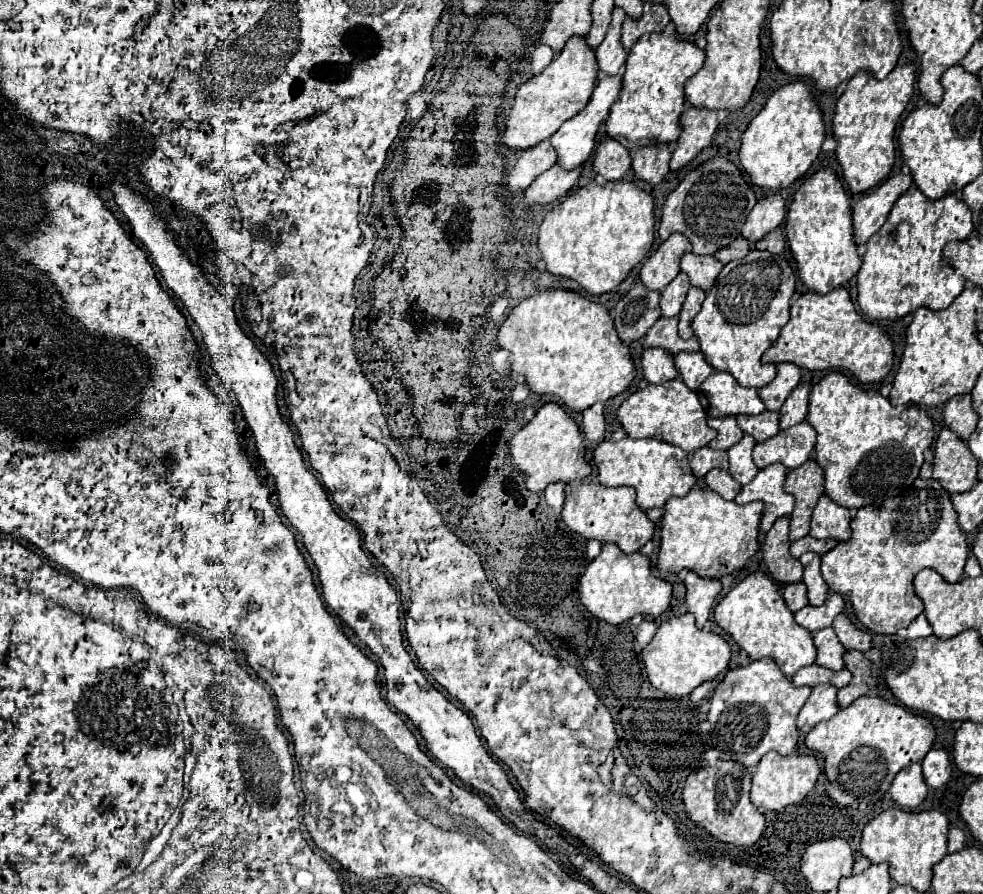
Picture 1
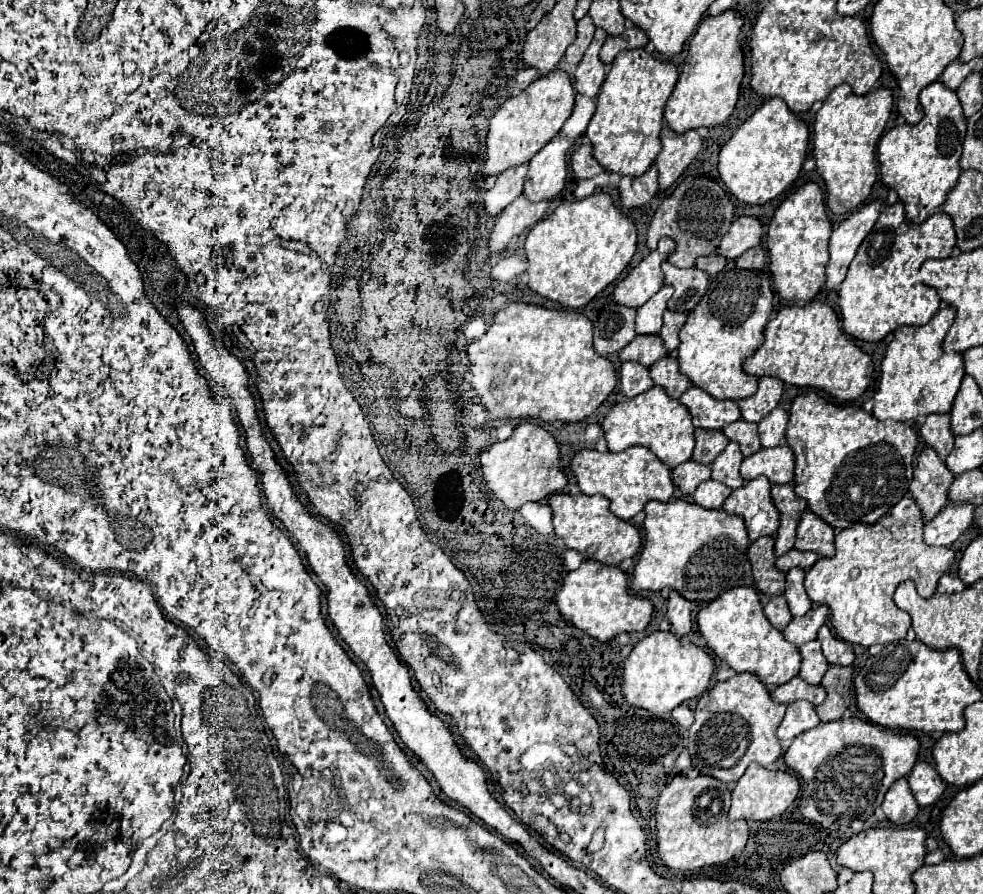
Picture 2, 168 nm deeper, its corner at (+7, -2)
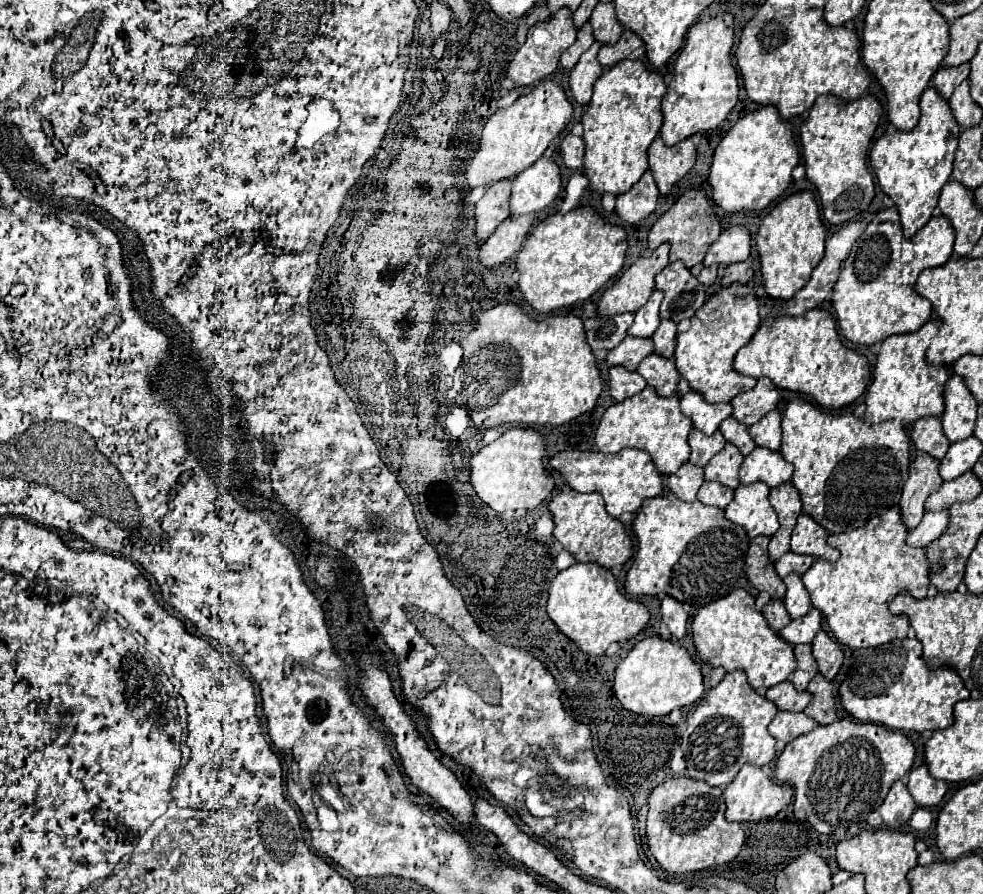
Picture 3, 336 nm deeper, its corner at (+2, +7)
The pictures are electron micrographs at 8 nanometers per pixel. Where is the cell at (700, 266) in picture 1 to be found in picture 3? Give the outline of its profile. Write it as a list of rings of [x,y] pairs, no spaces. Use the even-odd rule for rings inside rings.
[[[674,261],[656,275],[656,289],[662,289],[664,301],[660,317],[676,323],[690,319],[706,301],[706,287],[692,275],[684,261]]]

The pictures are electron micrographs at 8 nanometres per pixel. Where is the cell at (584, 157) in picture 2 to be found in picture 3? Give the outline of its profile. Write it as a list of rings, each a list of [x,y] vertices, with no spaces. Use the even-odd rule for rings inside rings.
[[[566,135],[562,139],[562,143],[560,143],[560,149],[562,149],[562,155],[564,155],[566,167],[570,167],[574,171],[582,171],[584,169],[584,151],[586,151],[586,145],[584,145],[582,137]]]

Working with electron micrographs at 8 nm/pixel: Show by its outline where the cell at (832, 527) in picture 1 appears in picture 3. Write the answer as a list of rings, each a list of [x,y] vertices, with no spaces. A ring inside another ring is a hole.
[[[802,513],[798,517],[794,531],[792,531],[790,551],[822,557],[828,561],[836,561],[840,557],[840,553],[838,553],[838,549],[830,547],[826,543],[826,539],[828,539],[828,531],[822,525],[818,525],[814,521],[814,517],[810,517],[808,513]]]

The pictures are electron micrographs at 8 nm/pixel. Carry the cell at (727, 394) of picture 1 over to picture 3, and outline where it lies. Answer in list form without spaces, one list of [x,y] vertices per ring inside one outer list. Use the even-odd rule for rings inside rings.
[[[686,391],[682,395],[682,413],[686,413],[694,427],[706,435],[712,435],[718,425],[732,415],[732,411],[730,403],[708,403],[700,393]]]

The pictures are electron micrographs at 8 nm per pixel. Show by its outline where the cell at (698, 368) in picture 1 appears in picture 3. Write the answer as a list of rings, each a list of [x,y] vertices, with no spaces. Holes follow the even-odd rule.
[[[652,353],[642,361],[642,365],[638,365],[636,371],[646,379],[648,385],[658,389],[658,393],[662,397],[670,397],[678,391],[680,373],[676,371],[672,359],[666,359],[666,357]]]

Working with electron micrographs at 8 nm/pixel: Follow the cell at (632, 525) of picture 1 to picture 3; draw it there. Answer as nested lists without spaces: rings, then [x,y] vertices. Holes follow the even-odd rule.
[[[574,489],[560,491],[552,497],[548,509],[556,525],[554,537],[564,545],[566,551],[570,551],[576,557],[576,561],[594,561],[598,565],[604,565],[606,569],[612,569],[614,565],[626,563],[634,555],[632,537],[628,535],[622,521],[606,513],[600,493],[578,493]]]

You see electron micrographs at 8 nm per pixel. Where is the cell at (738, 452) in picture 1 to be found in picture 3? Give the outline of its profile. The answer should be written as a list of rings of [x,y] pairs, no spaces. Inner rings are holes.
[[[730,443],[724,445],[722,451],[718,451],[710,463],[704,467],[704,475],[710,481],[720,481],[722,485],[736,489],[740,483],[738,471],[740,471],[740,463],[742,463],[744,455]]]

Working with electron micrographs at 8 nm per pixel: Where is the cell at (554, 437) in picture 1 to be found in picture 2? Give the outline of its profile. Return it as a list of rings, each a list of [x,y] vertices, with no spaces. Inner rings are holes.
[[[521,422],[505,442],[489,446],[481,454],[481,472],[493,496],[507,510],[519,510],[527,502],[539,502],[545,496],[561,494],[567,486],[567,476],[559,466],[557,442],[535,422]]]

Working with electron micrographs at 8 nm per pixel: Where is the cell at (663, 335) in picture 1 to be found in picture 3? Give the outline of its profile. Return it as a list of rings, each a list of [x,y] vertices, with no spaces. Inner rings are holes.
[[[628,335],[618,347],[614,347],[608,353],[608,367],[612,365],[624,365],[626,369],[634,371],[644,357],[648,357],[654,349],[654,341],[652,339],[642,339],[642,337],[632,337]]]

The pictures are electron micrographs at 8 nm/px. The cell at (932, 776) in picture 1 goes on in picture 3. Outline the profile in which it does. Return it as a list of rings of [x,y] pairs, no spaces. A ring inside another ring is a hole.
[[[920,765],[916,769],[912,769],[910,777],[908,777],[908,791],[912,793],[914,801],[920,807],[934,807],[942,801],[942,797],[946,795],[948,783],[942,779],[934,779],[928,771],[928,765]]]

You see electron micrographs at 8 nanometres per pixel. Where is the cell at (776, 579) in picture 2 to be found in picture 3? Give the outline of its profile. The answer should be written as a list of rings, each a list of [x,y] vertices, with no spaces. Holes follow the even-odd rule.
[[[766,535],[752,539],[746,555],[746,565],[748,565],[746,575],[748,575],[748,581],[758,591],[770,593],[772,599],[782,599],[786,595],[786,587],[780,575],[774,571],[774,563],[768,557],[768,541],[770,537]]]

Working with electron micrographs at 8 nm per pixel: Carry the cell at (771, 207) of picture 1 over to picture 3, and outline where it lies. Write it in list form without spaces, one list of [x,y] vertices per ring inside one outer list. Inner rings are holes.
[[[734,225],[722,231],[716,243],[708,249],[704,263],[706,265],[730,265],[736,261],[744,261],[752,251],[752,235],[746,225]]]

